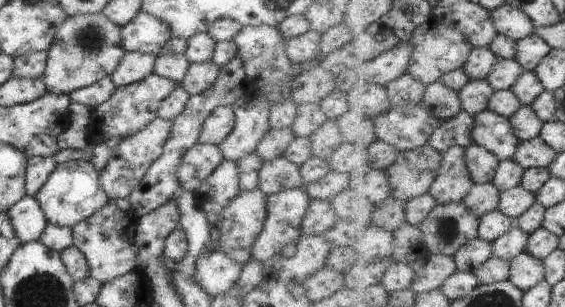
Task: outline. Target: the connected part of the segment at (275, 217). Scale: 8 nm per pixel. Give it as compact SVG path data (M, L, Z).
M304 186L268 195L264 227L253 243L250 258L263 263L300 235L301 219L311 200Z

